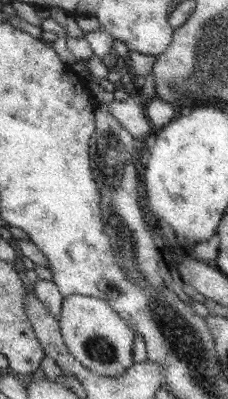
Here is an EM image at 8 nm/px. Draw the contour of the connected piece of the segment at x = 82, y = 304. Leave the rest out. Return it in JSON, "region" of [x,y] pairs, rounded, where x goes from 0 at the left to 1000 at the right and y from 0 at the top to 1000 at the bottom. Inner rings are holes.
{"region":[[[377,739],[281,742],[263,779],[263,830],[325,900],[430,940],[522,945],[588,915],[592,830],[465,752]]]}

